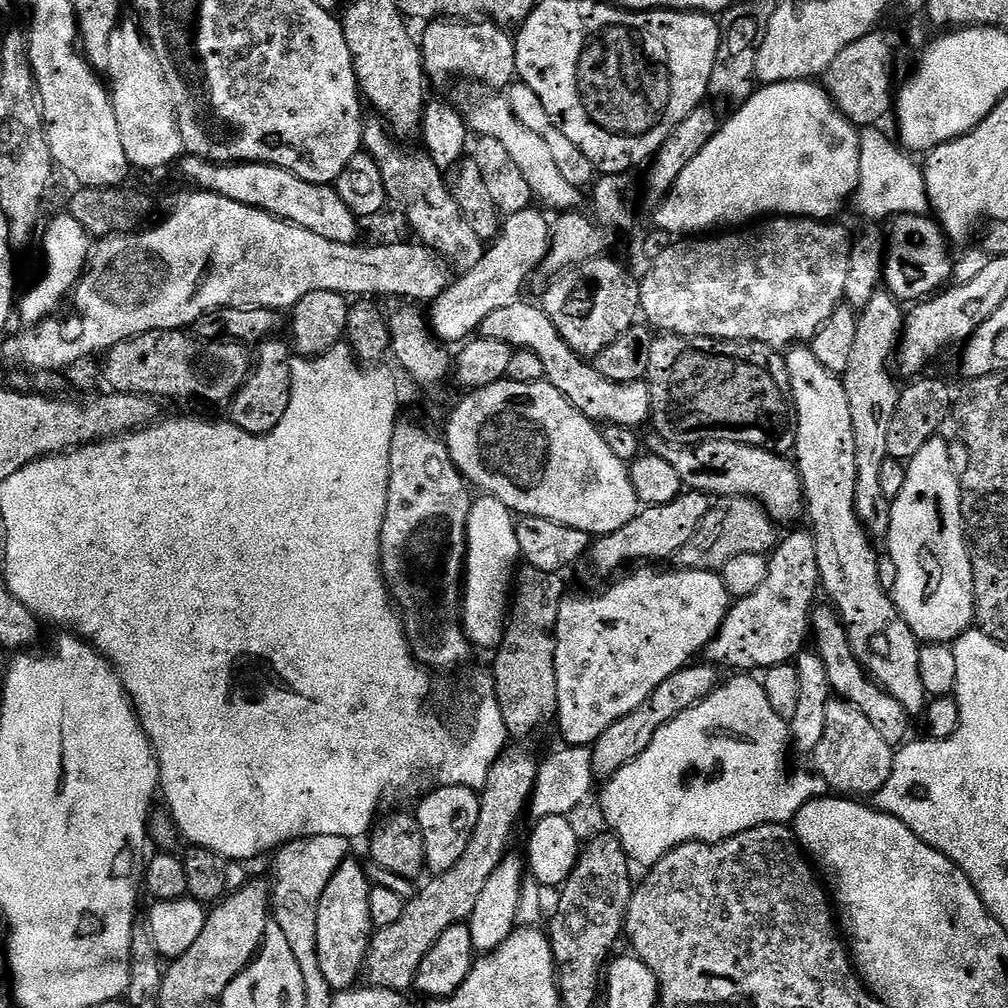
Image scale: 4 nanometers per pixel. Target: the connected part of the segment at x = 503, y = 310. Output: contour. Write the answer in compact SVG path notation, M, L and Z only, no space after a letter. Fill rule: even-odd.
M521 298L515 300L510 306L502 306L499 310L494 310L494 314L490 314L480 323L479 338L494 338L494 342L506 342L512 345L513 349L535 354L542 361L544 380L552 384L554 390L558 390L558 394L562 394L562 398L566 398L583 416L590 418L593 422L617 424L634 429L639 429L640 424L647 425L652 414L650 390L647 383L643 379L620 383L604 378L592 362L589 362L574 350L570 350L570 346L566 346L562 334L558 334L558 330L554 330L554 322L550 322L550 318L544 312L543 307L539 303L527 304L526 300Z

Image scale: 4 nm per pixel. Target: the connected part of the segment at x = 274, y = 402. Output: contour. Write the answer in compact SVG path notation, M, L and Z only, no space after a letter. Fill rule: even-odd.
M269 338L259 341L260 353L255 353L254 363L251 365L249 374L244 380L243 386L236 391L230 405L231 423L237 424L246 434L264 436L286 414L286 406L290 406L290 394L292 393L292 362L293 353L290 351L290 344L287 339Z

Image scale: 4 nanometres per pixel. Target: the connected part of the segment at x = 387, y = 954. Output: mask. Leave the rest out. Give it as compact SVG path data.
M512 747L499 756L494 766L490 766L484 787L479 789L478 826L474 826L474 834L462 858L458 858L450 870L435 873L432 881L425 888L421 887L414 899L405 903L402 918L398 918L394 926L373 931L362 973L371 987L407 993L415 985L422 958L430 954L434 942L442 936L442 930L471 918L478 903L478 894L482 894L482 886L486 886L490 874L494 874L509 851L508 827L529 803L532 788L536 785L537 767L537 757L532 757L524 748Z

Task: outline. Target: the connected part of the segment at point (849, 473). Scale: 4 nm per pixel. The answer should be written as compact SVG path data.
M793 346L784 356L786 370L790 374L792 402L796 406L796 447L794 463L800 471L800 481L804 487L806 520L814 538L818 553L820 586L830 599L831 607L836 609L840 621L848 630L848 641L864 671L876 683L881 684L908 711L909 717L923 713L928 707L929 695L922 686L922 674L918 674L918 658L921 641L906 626L902 614L896 609L895 599L889 589L882 586L878 578L878 551L873 537L862 526L858 510L854 506L854 490L858 486L858 462L854 458L854 422L850 422L850 402L846 402L844 381L835 376L826 366L814 358L811 347Z

